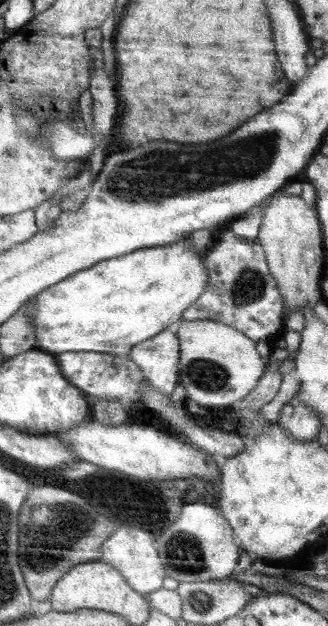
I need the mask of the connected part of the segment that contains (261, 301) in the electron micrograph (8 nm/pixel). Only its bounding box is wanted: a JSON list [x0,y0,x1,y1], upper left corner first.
[183,230,286,342]

